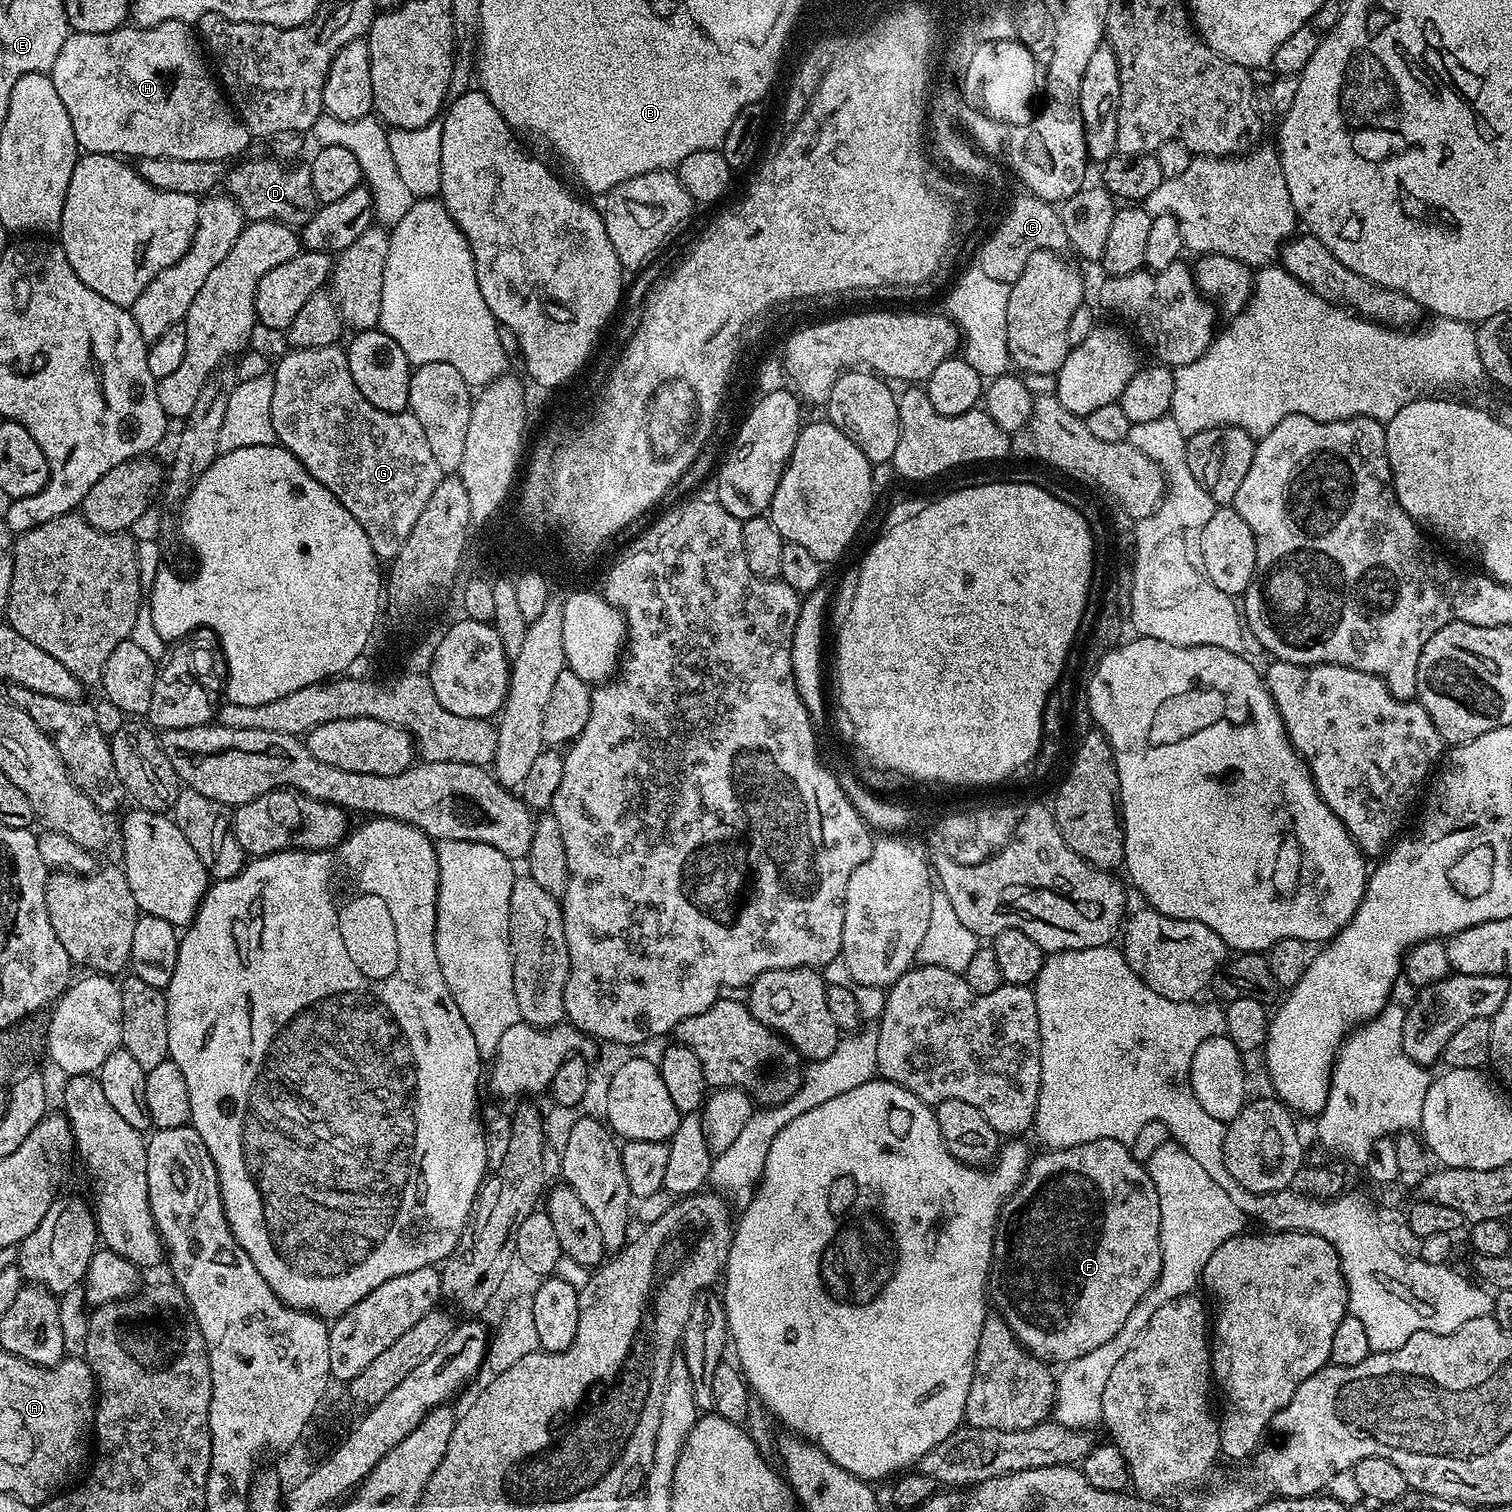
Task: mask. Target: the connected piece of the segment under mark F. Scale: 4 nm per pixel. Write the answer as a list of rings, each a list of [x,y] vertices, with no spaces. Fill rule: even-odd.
[[[1102,1138],[1094,1142],[1086,1142],[1082,1146],[1054,1148],[1041,1151],[1041,1156],[1033,1155],[1028,1161],[1028,1172],[1024,1181],[1016,1188],[996,1222],[996,1237],[992,1239],[992,1271],[990,1273],[990,1304],[993,1309],[1008,1323],[1010,1330],[1018,1338],[1018,1342],[1029,1354],[1052,1366],[1069,1364],[1074,1358],[1082,1358],[1082,1354],[1090,1354],[1090,1350],[1098,1350],[1102,1342],[1110,1342],[1118,1330],[1122,1330],[1126,1318],[1130,1318],[1130,1310],[1138,1306],[1138,1302],[1154,1286],[1160,1273],[1162,1254],[1160,1253],[1160,1207],[1158,1206],[1158,1190],[1154,1190],[1154,1182],[1150,1178],[1147,1167],[1132,1157],[1129,1145],[1118,1142],[1114,1138]]]

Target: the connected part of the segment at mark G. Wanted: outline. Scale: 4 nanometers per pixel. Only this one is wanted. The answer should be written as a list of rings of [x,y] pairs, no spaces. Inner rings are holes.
[[[314,346],[313,348],[292,348],[280,360],[275,361],[276,372],[271,373],[273,380],[273,402],[270,407],[270,418],[274,434],[280,447],[284,448],[366,530],[366,538],[370,538],[370,546],[381,561],[391,561],[398,554],[402,542],[410,538],[410,530],[414,530],[414,522],[422,515],[430,494],[434,494],[434,486],[442,478],[438,462],[434,462],[434,454],[430,454],[430,446],[426,442],[426,434],[411,412],[387,412],[378,410],[378,406],[370,406],[366,398],[362,398],[362,390],[354,386],[354,378],[350,378],[348,353],[343,347]]]

